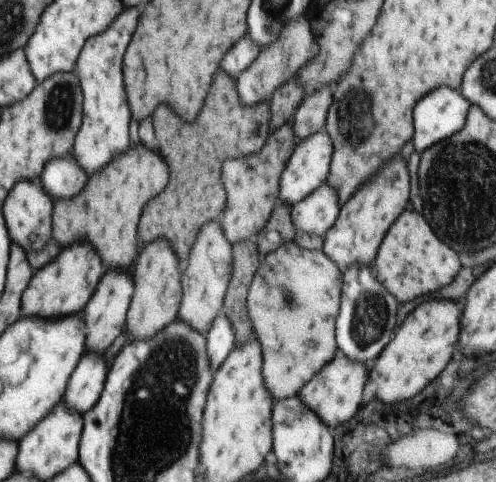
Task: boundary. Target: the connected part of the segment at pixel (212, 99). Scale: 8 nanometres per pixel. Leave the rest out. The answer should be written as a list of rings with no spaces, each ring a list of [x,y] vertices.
[[[229,74],[217,76],[217,84],[208,92],[203,110],[196,120],[185,122],[175,116],[169,108],[161,108],[157,116],[153,116],[153,130],[157,134],[157,150],[164,157],[169,168],[169,180],[157,200],[145,208],[145,216],[141,216],[141,242],[151,240],[167,240],[173,252],[180,258],[186,258],[199,235],[200,227],[209,220],[220,220],[220,215],[227,202],[224,192],[224,181],[221,172],[228,159],[240,158],[259,152],[269,138],[269,119],[271,109],[268,100],[261,100],[253,106],[241,104],[236,91],[236,80]]]

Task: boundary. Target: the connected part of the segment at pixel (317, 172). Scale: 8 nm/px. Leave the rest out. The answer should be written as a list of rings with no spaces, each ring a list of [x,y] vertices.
[[[324,128],[305,140],[298,140],[293,158],[285,164],[280,175],[278,202],[291,207],[319,188],[327,178],[331,153],[331,140]]]

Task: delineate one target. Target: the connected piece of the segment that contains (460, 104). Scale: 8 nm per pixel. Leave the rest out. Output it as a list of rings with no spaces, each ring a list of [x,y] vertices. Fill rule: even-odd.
[[[441,88],[441,92],[433,92],[433,96],[425,96],[421,104],[417,104],[417,112],[413,112],[413,148],[417,154],[433,144],[446,142],[464,126],[470,104],[461,96],[460,88],[449,90]]]

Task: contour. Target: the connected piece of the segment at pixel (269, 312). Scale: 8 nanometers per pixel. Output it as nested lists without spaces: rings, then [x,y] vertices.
[[[294,240],[290,242],[283,242],[281,246],[278,246],[272,252],[265,254],[263,263],[256,270],[256,275],[253,276],[253,282],[249,287],[248,296],[248,308],[249,308],[249,320],[252,321],[253,332],[257,336],[257,342],[261,344],[261,348],[265,348],[265,354],[263,354],[263,376],[265,382],[265,388],[269,390],[269,394],[273,396],[273,400],[281,400],[281,398],[289,398],[289,396],[296,396],[299,394],[301,388],[308,383],[308,380],[312,379],[315,372],[319,372],[319,368],[331,362],[331,358],[335,358],[335,344],[333,344],[333,320],[335,320],[335,314],[339,314],[339,290],[341,290],[341,280],[339,280],[339,270],[337,270],[337,264],[333,264],[333,260],[329,260],[328,256],[325,256],[323,250],[307,250],[299,247]]]

